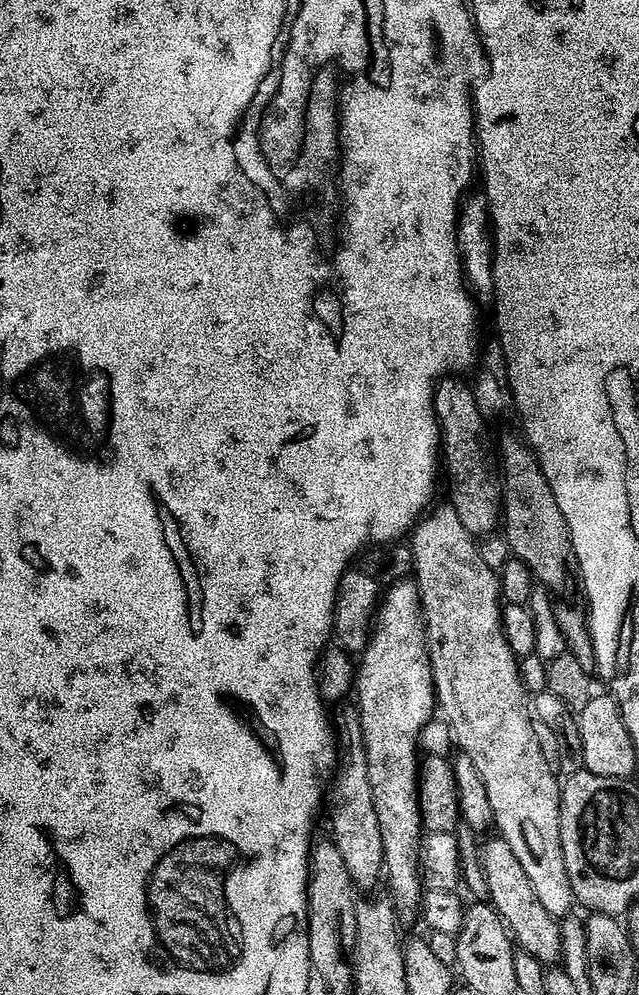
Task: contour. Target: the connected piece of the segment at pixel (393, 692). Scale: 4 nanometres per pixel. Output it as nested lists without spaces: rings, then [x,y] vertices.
[[[411,579],[400,580],[397,584],[387,585],[382,599],[377,607],[375,617],[372,622],[372,631],[368,634],[368,644],[363,652],[358,656],[358,667],[354,672],[354,707],[360,713],[360,725],[364,735],[364,749],[366,750],[366,774],[370,774],[370,790],[374,794],[374,814],[378,814],[378,826],[382,830],[382,846],[384,847],[384,872],[386,873],[386,884],[392,891],[390,900],[401,913],[417,911],[418,905],[422,899],[422,873],[418,867],[418,853],[420,850],[420,841],[422,839],[422,825],[420,822],[420,803],[418,801],[418,741],[422,726],[433,719],[437,711],[436,687],[432,684],[432,667],[428,661],[428,642],[424,639],[424,611],[420,605],[420,592],[416,589],[415,583]]]

